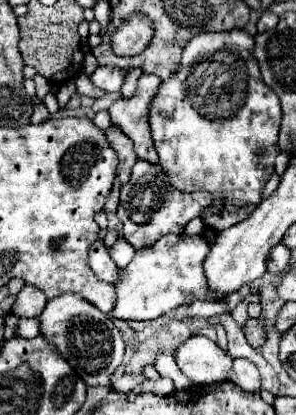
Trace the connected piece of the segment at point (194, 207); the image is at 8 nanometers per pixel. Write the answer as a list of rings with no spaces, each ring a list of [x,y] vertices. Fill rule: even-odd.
[[[137,160],[133,166],[131,180],[121,186],[121,200],[117,208],[117,216],[123,224],[123,238],[135,248],[153,246],[165,234],[181,234],[185,224],[201,214],[205,206],[211,204],[211,196],[207,192],[177,192],[169,188],[169,184],[159,182],[161,168],[157,164],[147,164],[145,160]]]

